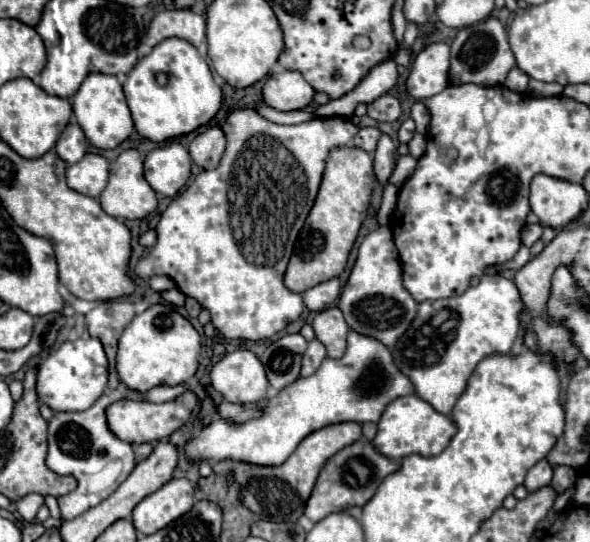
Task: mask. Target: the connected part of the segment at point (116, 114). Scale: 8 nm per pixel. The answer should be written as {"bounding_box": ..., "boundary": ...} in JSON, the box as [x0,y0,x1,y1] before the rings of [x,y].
{"bounding_box":[73,73,133,149],"boundary":[[[91,73],[73,95],[73,113],[77,117],[77,123],[85,131],[87,139],[99,149],[115,149],[133,131],[131,111],[127,107],[127,99],[123,95],[121,83],[115,75]]]}

